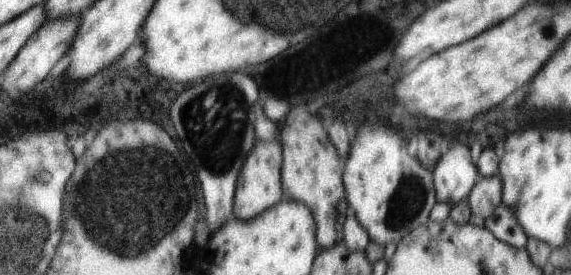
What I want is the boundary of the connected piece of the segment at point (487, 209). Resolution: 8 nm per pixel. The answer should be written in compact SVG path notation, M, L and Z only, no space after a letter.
M499 174L490 178L479 178L467 196L471 213L487 219L502 202L502 195L503 182Z

